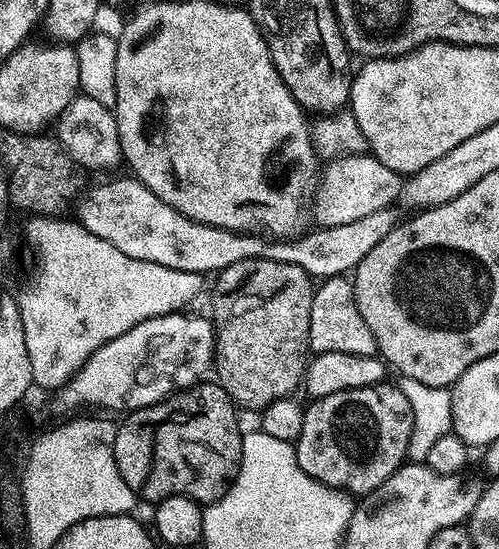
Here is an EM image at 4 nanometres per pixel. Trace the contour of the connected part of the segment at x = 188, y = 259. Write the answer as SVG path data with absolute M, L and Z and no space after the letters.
M126 175L123 181L110 181L107 185L98 185L95 189L88 189L77 198L76 220L79 225L92 231L92 235L100 235L100 239L112 243L112 247L116 247L116 251L124 251L124 255L128 255L132 259L160 263L164 267L172 267L176 271L192 271L203 275L209 275L209 273L214 275L227 269L232 263L240 263L244 259L259 257L260 259L272 259L276 263L292 263L305 271L311 279L341 277L357 269L365 255L368 255L372 248L376 247L376 244L380 243L380 240L384 239L385 235L394 230L399 222L405 220L406 217L406 211L401 206L403 204L395 203L388 208L380 208L379 211L372 211L371 214L364 215L356 223L318 227L315 233L308 231L295 239L267 239L262 235L233 233L220 227L196 223L180 211L168 207L157 195L148 191L148 187L144 187L141 181L130 175Z

